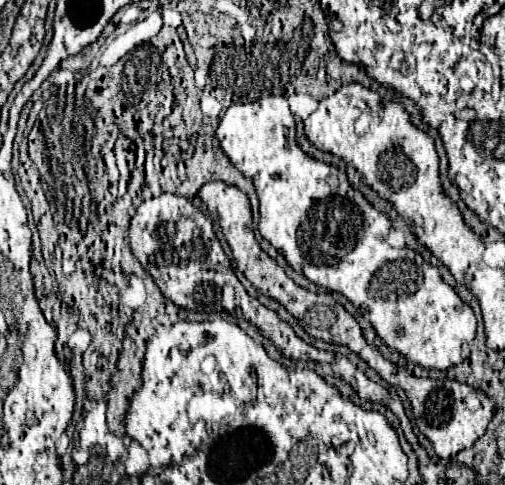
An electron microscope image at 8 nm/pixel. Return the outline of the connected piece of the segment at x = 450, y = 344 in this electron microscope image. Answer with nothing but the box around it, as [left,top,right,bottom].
[216,96,476,370]

